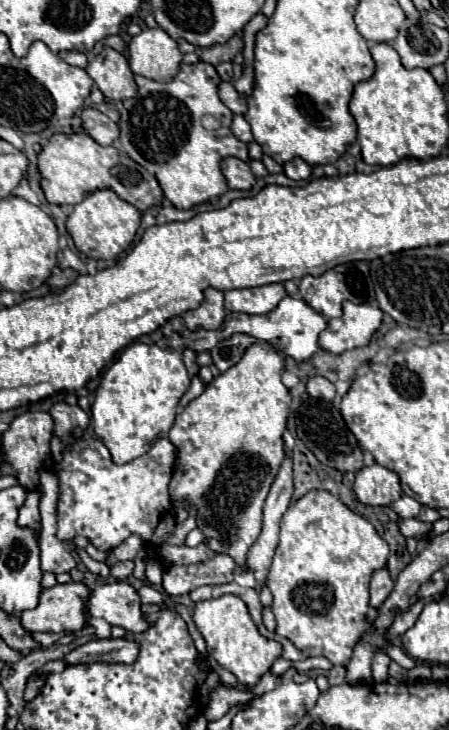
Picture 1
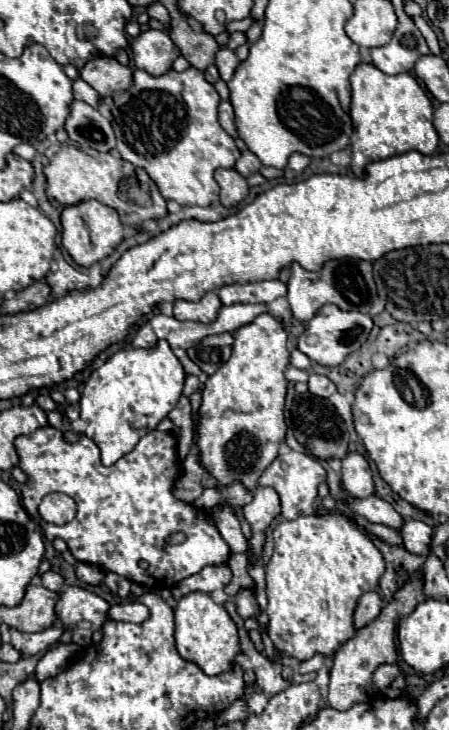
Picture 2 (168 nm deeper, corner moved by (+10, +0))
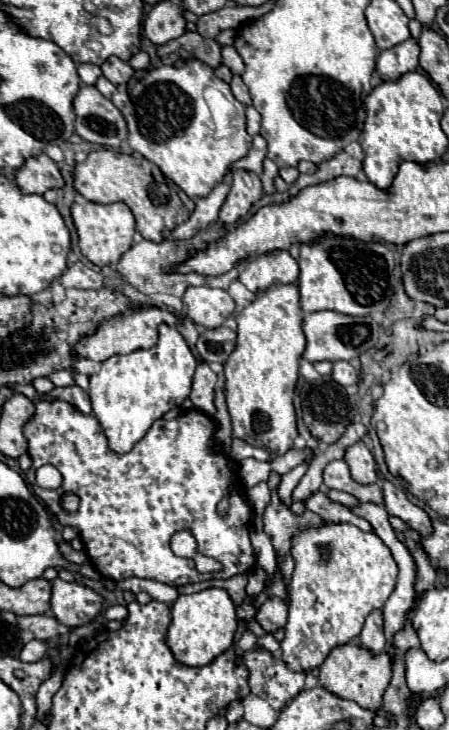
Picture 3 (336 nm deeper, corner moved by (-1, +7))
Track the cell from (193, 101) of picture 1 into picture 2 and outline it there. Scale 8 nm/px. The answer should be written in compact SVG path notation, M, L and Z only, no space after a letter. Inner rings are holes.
M186 68L184 72L168 70L164 76L152 76L144 70L134 70L134 82L124 94L114 96L114 132L118 140L120 156L140 166L148 172L148 176L158 184L160 194L166 200L176 200L182 206L212 206L218 202L218 184L214 180L216 168L234 168L240 158L240 150L226 130L220 126L216 108L220 104L220 96L216 88L204 80L204 74L196 68Z

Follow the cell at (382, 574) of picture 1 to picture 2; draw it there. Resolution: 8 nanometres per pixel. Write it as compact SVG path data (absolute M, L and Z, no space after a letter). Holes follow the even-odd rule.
M378 592L364 594L358 600L358 606L356 606L356 612L354 612L354 628L360 630L366 624L370 624L372 620L376 620L378 614L380 614L380 610L382 610L382 606L384 606L384 602L382 602L382 598L380 598Z

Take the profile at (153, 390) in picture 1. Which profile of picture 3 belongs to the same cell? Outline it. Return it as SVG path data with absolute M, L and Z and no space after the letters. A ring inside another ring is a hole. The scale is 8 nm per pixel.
M165 323L159 329L159 341L155 347L137 349L103 361L99 373L89 377L89 397L93 413L109 439L109 447L115 453L129 453L157 419L161 419L169 409L181 407L181 403L189 397L195 367L197 359L181 333Z

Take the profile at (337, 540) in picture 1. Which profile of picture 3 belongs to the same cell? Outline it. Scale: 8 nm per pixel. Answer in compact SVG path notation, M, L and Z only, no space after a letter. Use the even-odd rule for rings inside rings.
M321 523L317 527L305 527L291 537L291 557L295 561L293 575L287 585L289 617L285 625L285 639L281 643L283 663L291 671L311 671L319 667L329 651L359 637L365 617L373 609L381 609L395 589L397 565L389 547L373 533L361 531L349 523Z

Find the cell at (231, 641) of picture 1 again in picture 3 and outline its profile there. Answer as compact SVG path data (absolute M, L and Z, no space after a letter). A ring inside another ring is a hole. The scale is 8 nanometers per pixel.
M209 587L199 593L179 595L179 599L171 607L171 619L173 621L167 631L167 645L175 653L175 659L185 665L209 665L215 657L219 657L233 645L233 637L237 631L237 615L235 603L225 589Z

